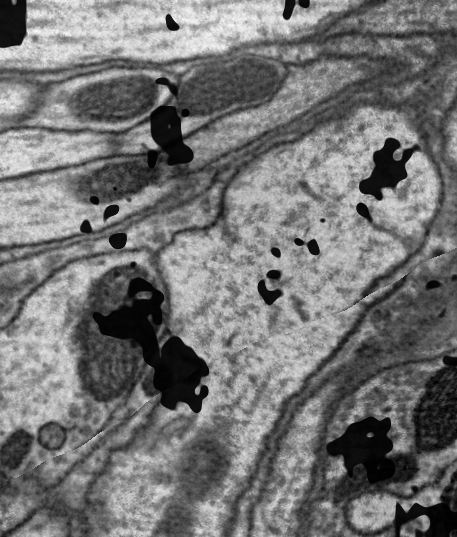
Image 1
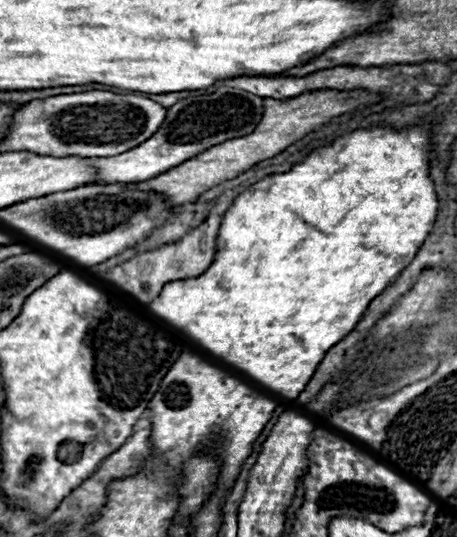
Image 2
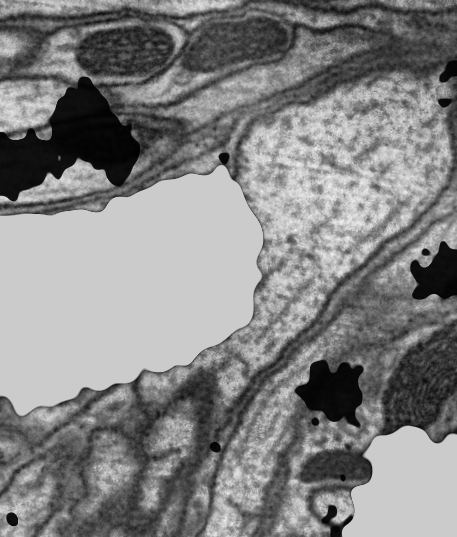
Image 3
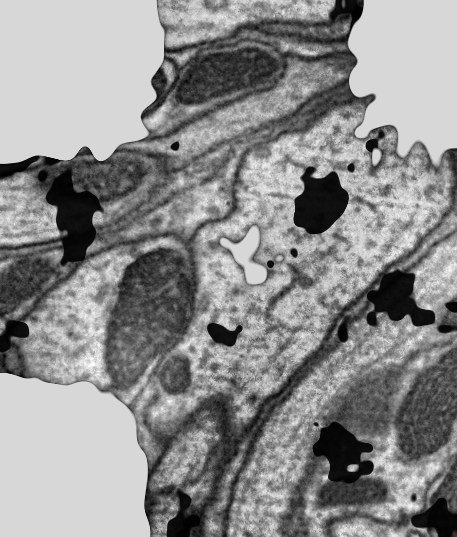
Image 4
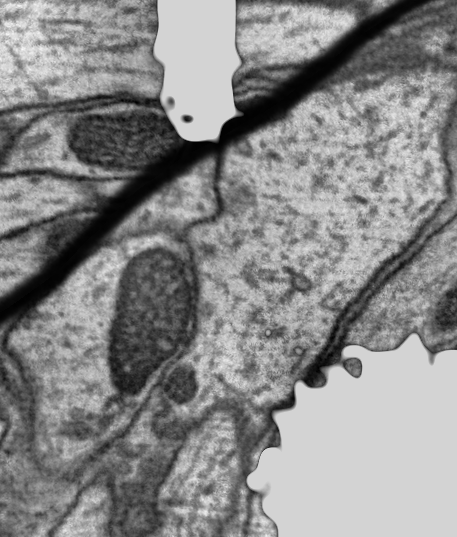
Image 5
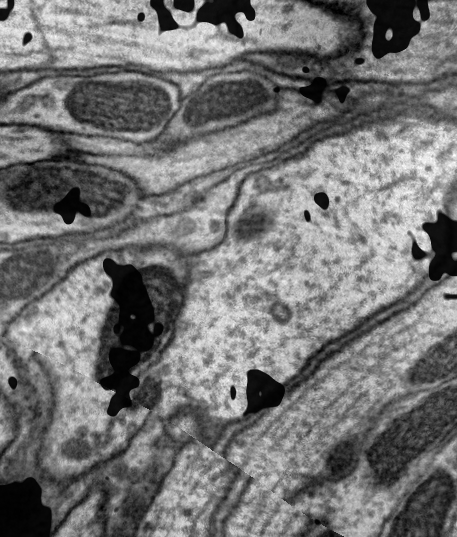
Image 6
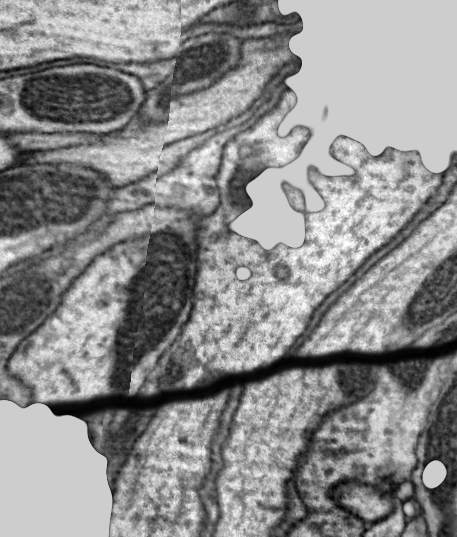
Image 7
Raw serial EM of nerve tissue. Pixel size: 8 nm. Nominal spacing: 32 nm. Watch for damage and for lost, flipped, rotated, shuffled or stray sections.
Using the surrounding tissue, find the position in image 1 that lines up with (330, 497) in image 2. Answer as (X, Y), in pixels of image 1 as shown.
(349, 482)

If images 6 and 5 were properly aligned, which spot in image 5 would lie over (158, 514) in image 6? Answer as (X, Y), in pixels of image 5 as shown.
(175, 491)

